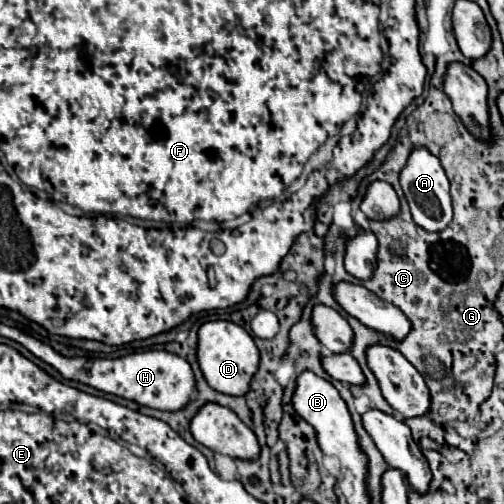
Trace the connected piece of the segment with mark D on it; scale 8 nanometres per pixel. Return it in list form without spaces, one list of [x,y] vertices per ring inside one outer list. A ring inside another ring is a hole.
[[[208,321],[200,325],[196,357],[208,385],[226,395],[244,395],[260,361],[258,349],[248,331],[232,321]]]

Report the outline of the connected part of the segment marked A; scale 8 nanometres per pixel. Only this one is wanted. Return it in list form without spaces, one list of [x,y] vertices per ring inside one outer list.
[[[414,147],[410,151],[410,157],[400,171],[400,185],[402,185],[404,197],[410,205],[416,225],[424,227],[426,231],[440,231],[450,225],[452,205],[450,205],[450,193],[448,193],[448,177],[438,157],[432,155],[428,147]]]

